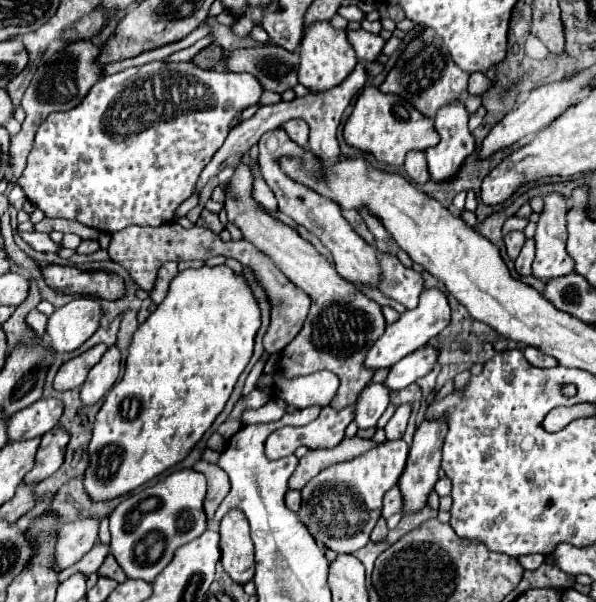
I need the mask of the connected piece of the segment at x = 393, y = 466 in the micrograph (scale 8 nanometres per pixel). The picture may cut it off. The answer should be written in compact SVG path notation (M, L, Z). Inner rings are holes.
M398 439L372 447L364 455L358 455L352 461L336 463L312 477L306 487L302 487L302 505L300 521L310 531L310 535L336 553L354 553L370 541L370 533L380 519L382 497L384 493L398 483L398 477L404 471L408 459L408 445ZM352 499L356 499L352 503ZM358 503L358 507L356 507Z

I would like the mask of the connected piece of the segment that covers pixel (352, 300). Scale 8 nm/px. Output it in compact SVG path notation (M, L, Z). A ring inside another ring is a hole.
M242 163L236 167L234 177L228 181L228 195L224 207L228 211L228 221L240 227L244 239L254 243L268 257L272 257L280 271L302 291L306 291L312 299L312 307L302 331L280 353L278 369L284 373L286 379L328 369L336 373L340 379L340 387L330 405L334 409L344 409L352 405L374 375L374 371L368 371L364 367L364 357L386 329L380 305L368 299L352 283L344 281L336 273L334 265L324 255L320 255L306 239L302 239L294 229L260 209L260 205L252 199L252 173Z

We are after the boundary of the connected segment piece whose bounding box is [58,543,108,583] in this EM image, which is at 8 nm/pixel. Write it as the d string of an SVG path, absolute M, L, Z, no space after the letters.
M98 543L98 545L96 545L90 553L86 553L78 563L74 563L74 565L68 567L68 569L64 569L64 571L58 575L58 581L62 583L64 579L68 579L68 577L74 575L74 573L86 573L86 575L88 575L88 573L96 573L106 555L108 555L108 547L102 545L102 543Z

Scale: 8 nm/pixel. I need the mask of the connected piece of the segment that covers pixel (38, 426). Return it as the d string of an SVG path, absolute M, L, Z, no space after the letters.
M38 399L36 403L28 405L8 419L8 439L24 441L42 437L44 433L48 433L48 429L58 425L62 409L64 405L58 399Z

